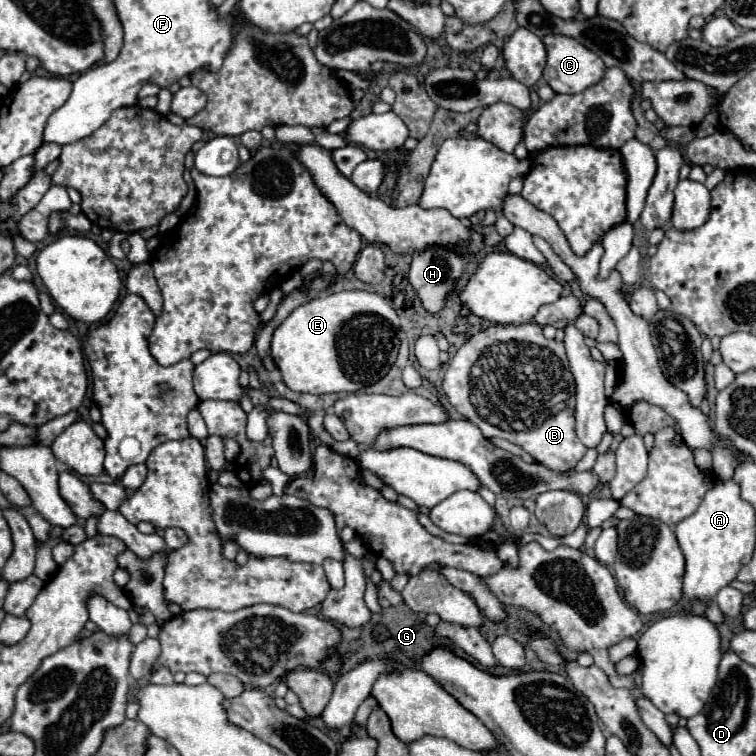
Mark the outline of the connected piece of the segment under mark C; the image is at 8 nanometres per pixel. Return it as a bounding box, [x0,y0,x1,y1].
[543,35,605,95]

